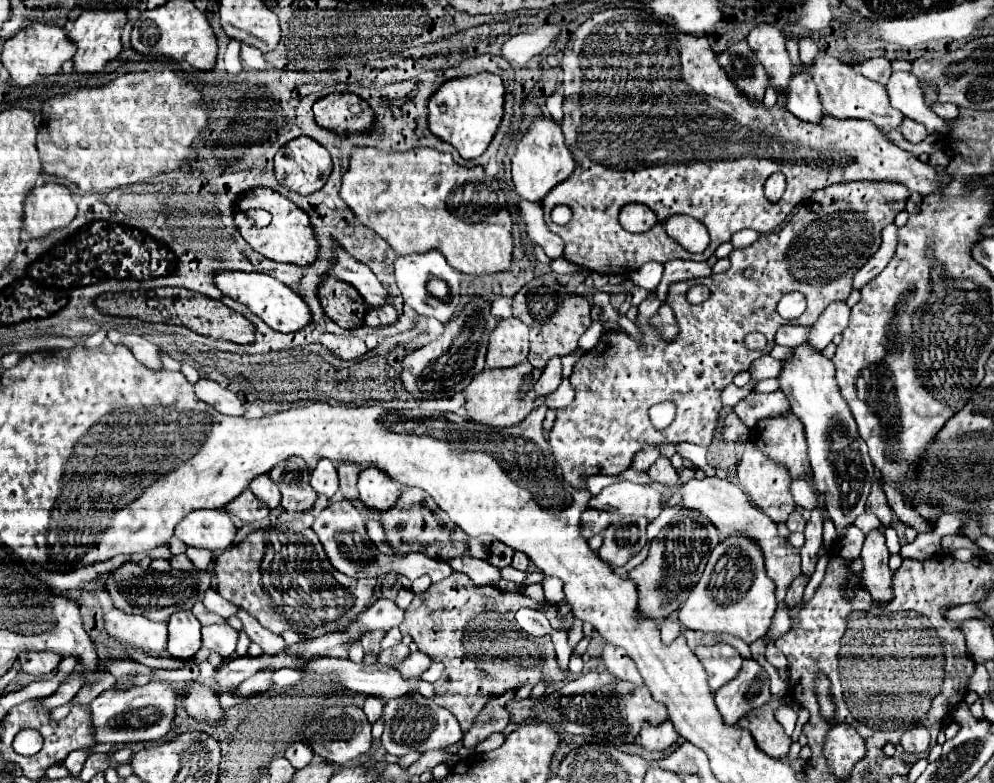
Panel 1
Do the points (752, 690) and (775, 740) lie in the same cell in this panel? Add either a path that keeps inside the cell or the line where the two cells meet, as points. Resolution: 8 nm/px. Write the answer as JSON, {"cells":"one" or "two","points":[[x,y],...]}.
{"cells":"two","points":[[739,724],[741,719],[745,719],[751,711],[764,706],[764,704],[767,704],[774,698]]}

